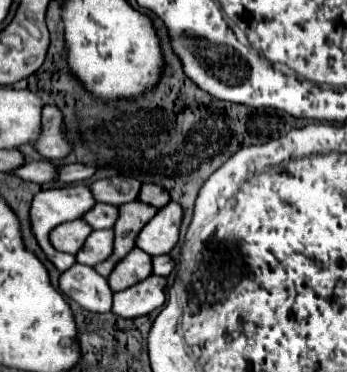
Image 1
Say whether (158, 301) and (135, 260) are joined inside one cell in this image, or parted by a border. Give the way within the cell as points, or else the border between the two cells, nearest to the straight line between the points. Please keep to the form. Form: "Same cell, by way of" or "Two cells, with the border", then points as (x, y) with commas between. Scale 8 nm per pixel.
Two cells, with the border (113, 292), (126, 290), (128, 287), (134, 286), (136, 283), (146, 280), (152, 274)

